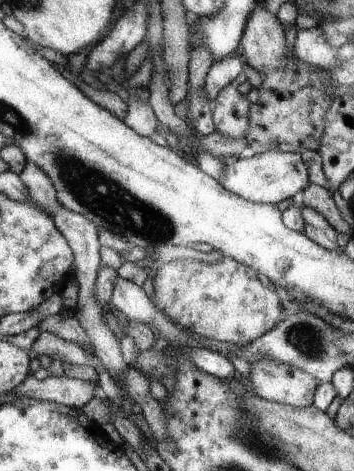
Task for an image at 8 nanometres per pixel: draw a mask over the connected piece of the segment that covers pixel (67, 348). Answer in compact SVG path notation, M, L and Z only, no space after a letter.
M43 329L29 350L26 350L31 358L40 356L58 357L63 363L83 364L83 366L95 366L95 362L87 356L87 349L74 341L57 334L57 331Z

